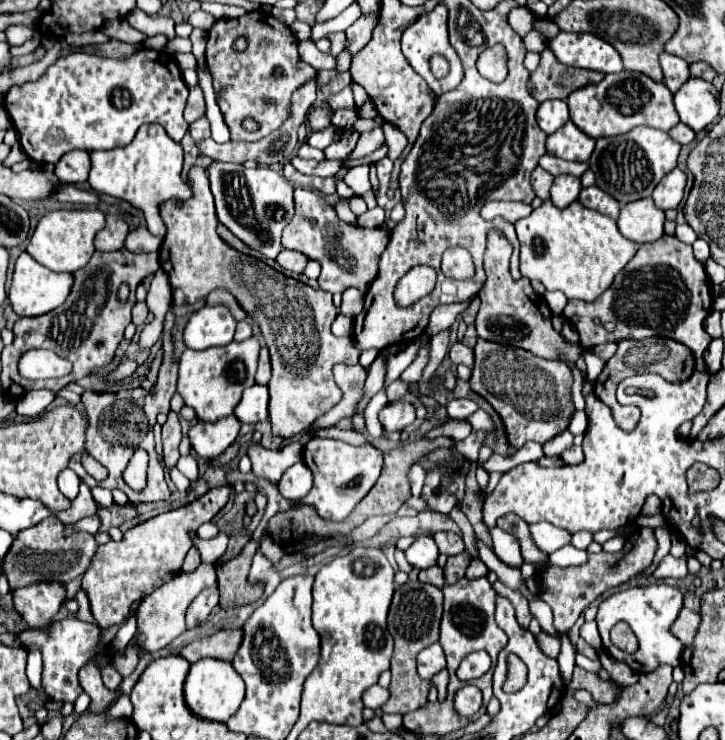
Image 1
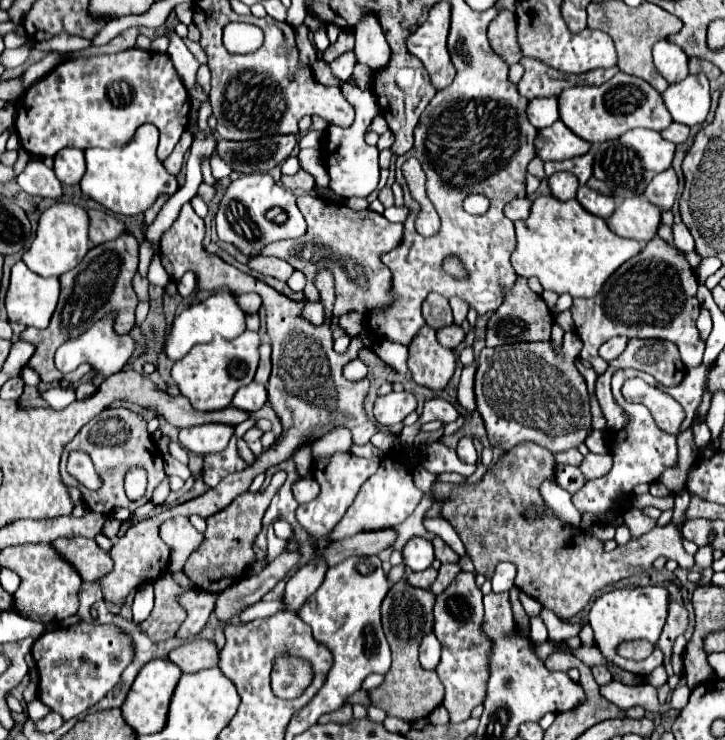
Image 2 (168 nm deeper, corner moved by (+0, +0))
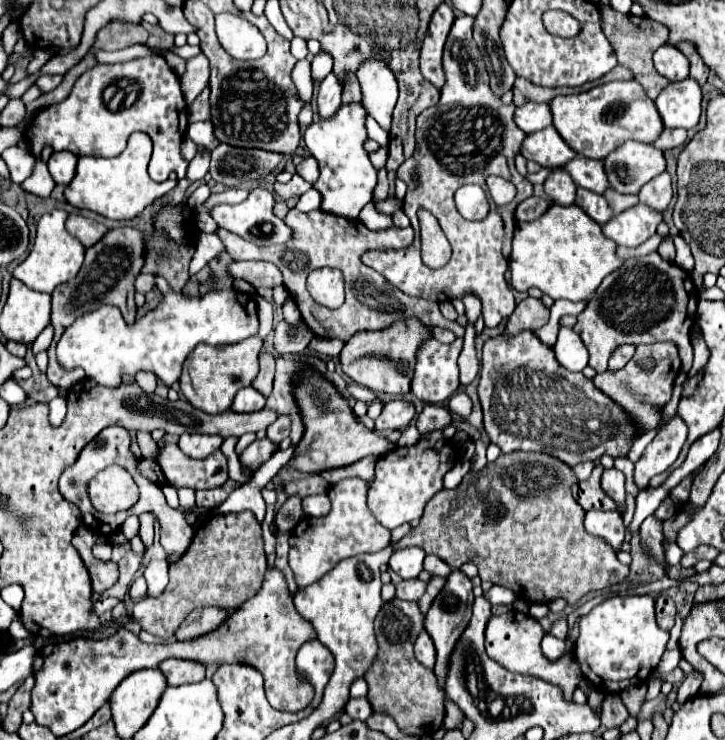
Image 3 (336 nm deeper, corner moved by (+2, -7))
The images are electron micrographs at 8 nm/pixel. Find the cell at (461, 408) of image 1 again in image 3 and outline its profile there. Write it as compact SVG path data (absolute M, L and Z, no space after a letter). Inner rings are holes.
M426 405L416 419L416 427L420 433L432 433L436 429L448 427L450 423L452 423L450 411L442 405Z

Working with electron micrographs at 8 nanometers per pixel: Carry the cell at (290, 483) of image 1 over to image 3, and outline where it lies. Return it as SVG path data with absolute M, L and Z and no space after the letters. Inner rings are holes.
M308 495L308 499L302 499L304 513L310 517L320 517L330 511L330 499L328 495Z

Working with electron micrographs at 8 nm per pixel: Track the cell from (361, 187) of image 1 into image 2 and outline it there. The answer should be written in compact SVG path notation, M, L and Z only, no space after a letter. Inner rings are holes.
M348 82L342 84L340 90L342 90L342 96L354 106L356 118L354 118L354 124L350 128L338 128L334 124L330 124L326 128L326 138L324 138L324 146L322 146L322 160L324 160L324 166L326 166L328 176L330 176L330 188L338 196L342 196L342 198L362 196L362 198L366 198L368 194L372 194L376 190L378 180L380 180L378 148L368 146L364 142L364 132L366 132L368 124L372 122L374 116L380 114L378 100L376 100L372 90L360 90Z

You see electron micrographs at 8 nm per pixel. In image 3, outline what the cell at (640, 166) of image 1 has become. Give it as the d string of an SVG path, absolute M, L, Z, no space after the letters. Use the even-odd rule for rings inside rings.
M636 141L620 145L602 163L610 187L618 193L632 195L636 195L650 179L666 171L664 153L654 145Z

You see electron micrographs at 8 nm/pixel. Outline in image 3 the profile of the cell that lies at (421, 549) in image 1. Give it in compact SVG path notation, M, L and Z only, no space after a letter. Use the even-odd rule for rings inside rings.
M408 547L402 551L396 551L388 565L392 571L396 571L402 579L416 579L422 571L422 561L424 561L426 553L420 547Z

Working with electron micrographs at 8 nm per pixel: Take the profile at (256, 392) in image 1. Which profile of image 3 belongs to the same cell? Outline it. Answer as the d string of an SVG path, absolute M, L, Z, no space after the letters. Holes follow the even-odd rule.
M246 387L236 393L236 399L230 409L236 413L254 413L254 411L264 409L264 403L266 399L262 393L258 393L254 387Z

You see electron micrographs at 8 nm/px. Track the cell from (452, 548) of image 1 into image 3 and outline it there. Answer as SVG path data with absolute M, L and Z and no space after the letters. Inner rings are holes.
M426 555L424 559L424 569L430 573L430 575L440 575L440 577L448 577L452 567L448 567L448 563L440 561L440 557L436 555Z

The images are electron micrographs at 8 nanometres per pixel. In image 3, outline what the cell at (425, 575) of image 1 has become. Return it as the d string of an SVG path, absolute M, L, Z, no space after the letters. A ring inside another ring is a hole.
M410 579L410 581L400 581L396 585L396 597L406 599L406 601L418 601L426 591L426 583L420 579Z

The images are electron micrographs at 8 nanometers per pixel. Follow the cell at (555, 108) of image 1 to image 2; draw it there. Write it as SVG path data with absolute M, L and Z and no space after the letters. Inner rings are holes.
M534 98L528 102L528 108L526 108L526 114L528 114L528 120L534 128L546 128L550 124L554 124L560 114L558 114L558 104L556 104L556 98Z

